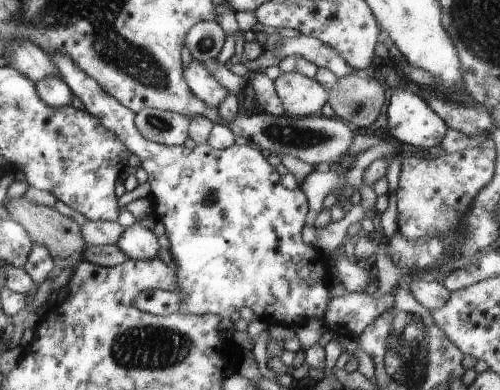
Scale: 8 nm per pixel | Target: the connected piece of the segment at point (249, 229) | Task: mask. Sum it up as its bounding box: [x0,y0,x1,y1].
[47,51,331,326]

